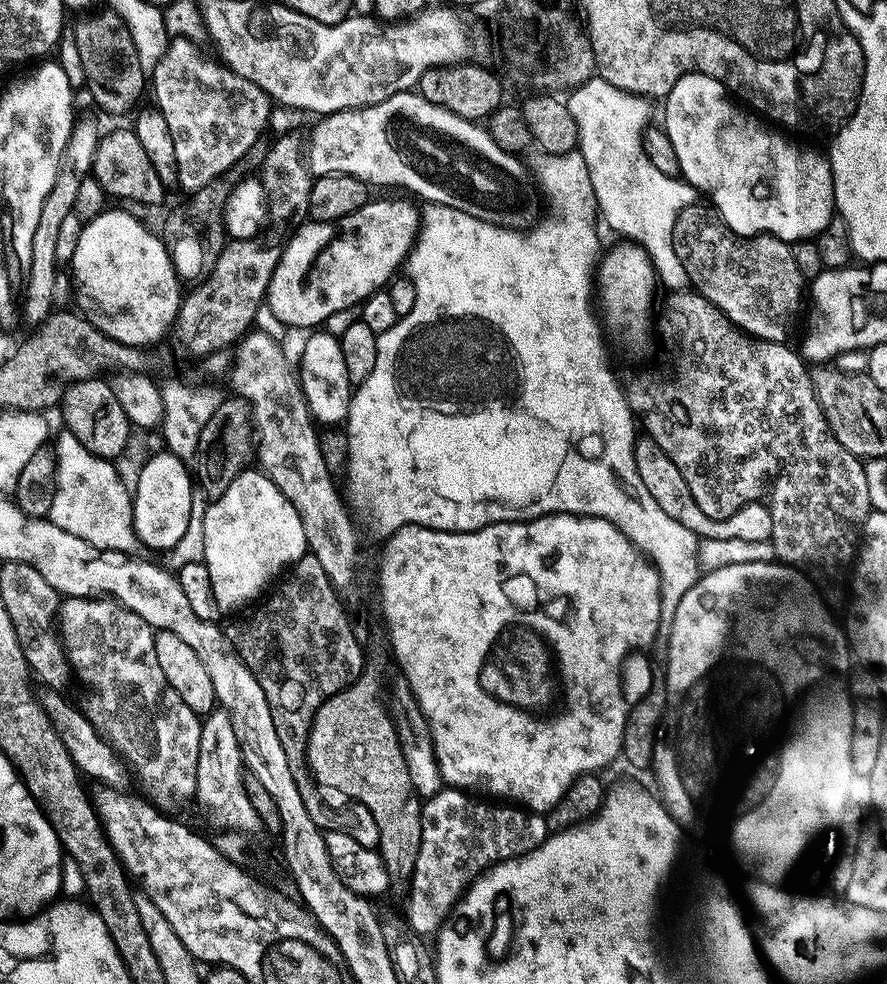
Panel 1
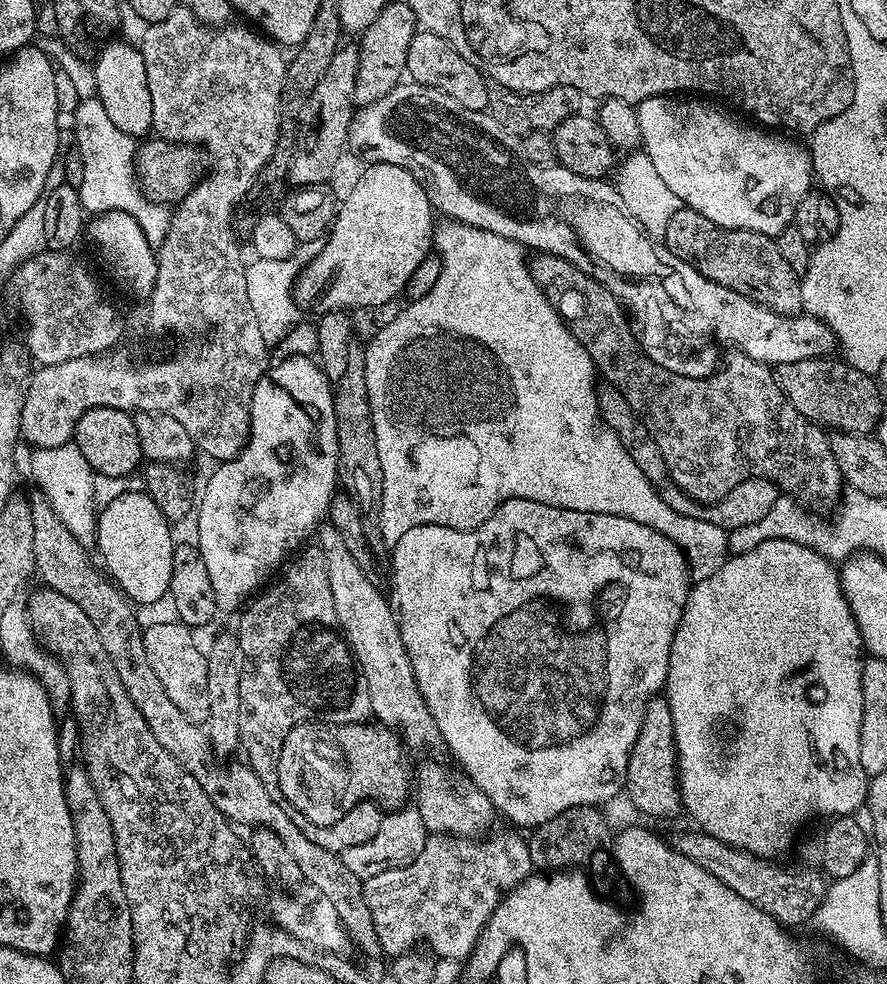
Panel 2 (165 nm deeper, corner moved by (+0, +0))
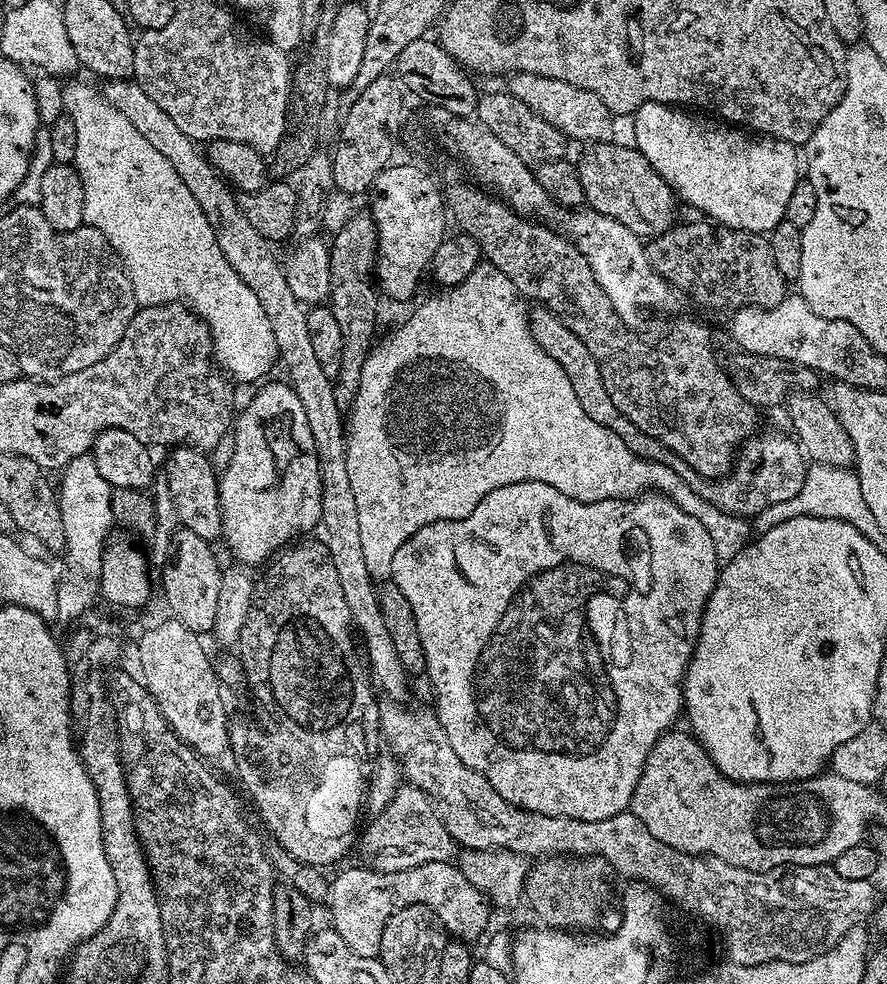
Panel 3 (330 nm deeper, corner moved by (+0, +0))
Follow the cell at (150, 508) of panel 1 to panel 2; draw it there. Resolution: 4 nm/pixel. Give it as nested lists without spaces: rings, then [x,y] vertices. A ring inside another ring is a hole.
[[[130,490],[124,495],[120,495],[118,498],[114,499],[101,507],[99,514],[97,515],[97,531],[96,531],[96,550],[99,550],[103,560],[105,561],[103,567],[105,571],[109,574],[109,577],[113,580],[113,583],[128,597],[131,603],[141,606],[140,604],[154,604],[160,599],[165,599],[169,590],[171,571],[173,570],[173,550],[176,547],[176,541],[172,538],[172,528],[171,523],[165,518],[162,512],[159,510],[157,504],[148,494],[142,490]]]

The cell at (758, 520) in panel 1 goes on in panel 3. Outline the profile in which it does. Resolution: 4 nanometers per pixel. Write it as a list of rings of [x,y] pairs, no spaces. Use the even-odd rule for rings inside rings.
[[[533,307],[530,312],[530,327],[534,342],[538,342],[538,346],[542,346],[542,350],[546,350],[546,354],[550,354],[550,358],[554,358],[554,362],[558,362],[562,370],[566,370],[566,378],[570,378],[570,386],[574,386],[574,395],[582,405],[582,410],[586,410],[586,414],[590,414],[590,418],[594,418],[598,426],[606,426],[614,434],[618,434],[618,438],[622,438],[622,442],[626,442],[626,446],[630,446],[630,450],[634,450],[638,458],[670,466],[674,474],[678,474],[695,494],[710,502],[711,506],[716,506],[726,514],[755,518],[762,514],[762,510],[766,510],[766,506],[787,502],[794,498],[794,494],[798,494],[798,490],[802,490],[808,464],[799,444],[791,435],[757,431],[739,445],[738,455],[728,475],[721,476],[719,480],[708,480],[707,477],[698,475],[685,460],[678,458],[674,450],[658,442],[658,438],[638,430],[638,426],[634,426],[634,422],[630,422],[630,418],[626,418],[626,414],[622,414],[622,410],[618,410],[618,406],[610,402],[610,394],[606,394],[606,382],[602,382],[602,374],[598,370],[594,354],[590,354],[586,346],[582,346],[582,338],[578,338],[578,334],[566,327],[551,307]]]

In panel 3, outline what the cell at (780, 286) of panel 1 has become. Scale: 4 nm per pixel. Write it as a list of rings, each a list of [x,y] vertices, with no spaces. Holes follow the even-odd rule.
[[[707,218],[677,222],[670,230],[647,241],[650,266],[663,280],[667,280],[677,293],[689,296],[696,304],[704,308],[773,308],[782,302],[786,295],[786,281],[777,263],[774,262],[771,242],[767,235],[747,232],[717,224]]]

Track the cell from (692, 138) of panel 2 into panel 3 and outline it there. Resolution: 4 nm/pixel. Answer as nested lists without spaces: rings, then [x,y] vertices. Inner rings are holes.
[[[646,102],[634,115],[636,149],[644,155],[646,162],[650,162],[650,166],[654,166],[654,170],[658,170],[662,178],[666,178],[673,192],[687,207],[698,209],[707,219],[717,224],[761,234],[769,234],[785,220],[790,194],[794,194],[796,181],[802,176],[797,145],[775,140],[773,136],[753,134],[739,126],[721,122],[711,115],[697,114],[670,104]]]

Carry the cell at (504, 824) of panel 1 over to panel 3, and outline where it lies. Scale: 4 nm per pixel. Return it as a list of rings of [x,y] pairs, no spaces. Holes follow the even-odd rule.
[[[426,862],[397,872],[373,872],[367,866],[359,867],[348,868],[331,877],[326,907],[332,911],[331,928],[342,934],[342,942],[346,942],[354,954],[362,954],[362,958],[379,957],[386,922],[395,912],[411,904],[434,910],[444,929],[465,942],[473,942],[489,931],[488,919],[493,912],[490,901],[478,886],[466,882],[455,863]]]

